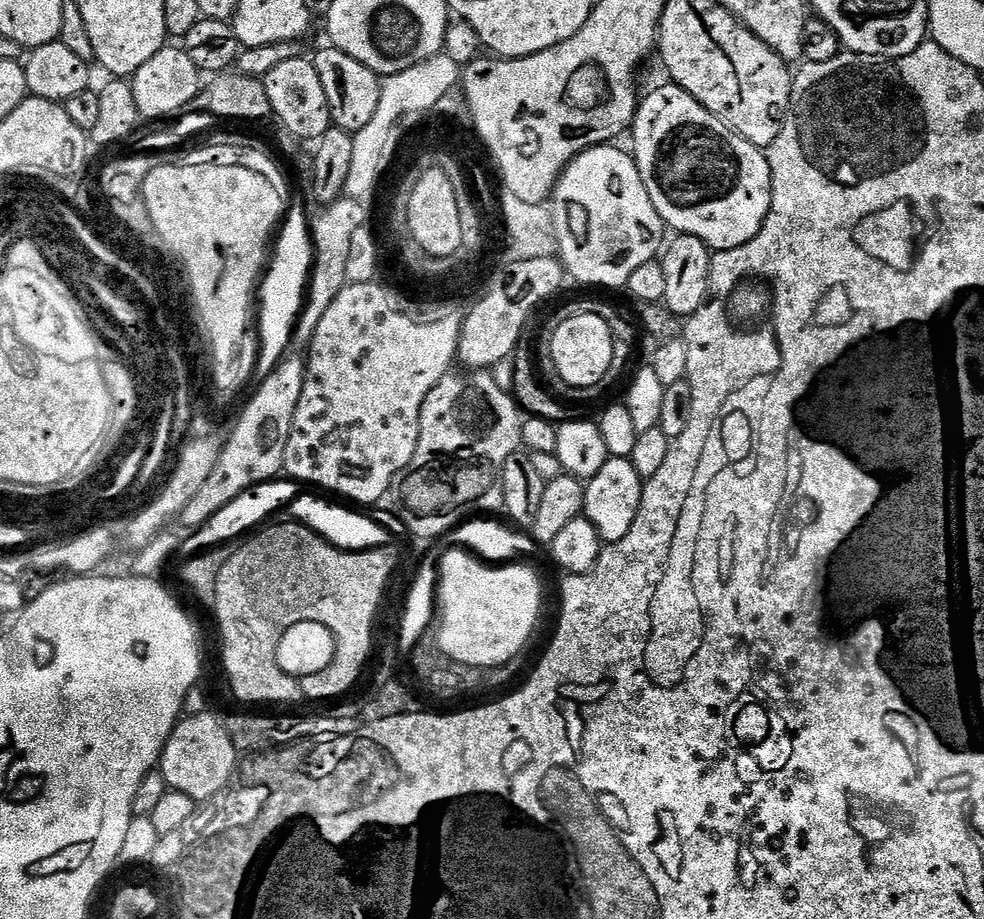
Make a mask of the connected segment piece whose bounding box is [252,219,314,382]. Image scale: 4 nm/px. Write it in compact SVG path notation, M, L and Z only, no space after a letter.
M289 219L285 230L279 233L272 257L260 284L258 294L258 340L260 349L252 375L255 381L265 380L287 353L287 346L297 325L297 319L304 305L304 293L310 278L314 261L313 239L309 227Z

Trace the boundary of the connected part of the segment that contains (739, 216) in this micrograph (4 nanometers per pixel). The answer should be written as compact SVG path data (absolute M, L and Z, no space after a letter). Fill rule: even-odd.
M664 82L661 88L654 89L645 100L643 97L637 103L636 116L632 119L630 125L631 132L632 148L630 147L630 155L638 166L638 174L642 178L642 186L646 190L646 194L650 194L650 202L654 206L654 210L658 210L658 214L664 220L665 225L673 233L698 238L713 253L734 250L738 246L750 242L750 238L754 238L754 234L758 234L758 230L764 225L764 219L770 210L770 202L772 201L772 175L770 174L768 157L761 149L754 147L750 142L746 142L731 128L727 128L717 116L710 114L710 110L706 110L693 96L686 94L686 90L682 90L671 82Z

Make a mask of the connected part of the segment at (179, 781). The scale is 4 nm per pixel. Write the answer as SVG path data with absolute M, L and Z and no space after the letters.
M188 716L181 719L172 731L172 737L160 756L158 772L171 791L186 794L197 802L208 802L231 782L236 772L236 757L238 751L232 745L220 716Z

